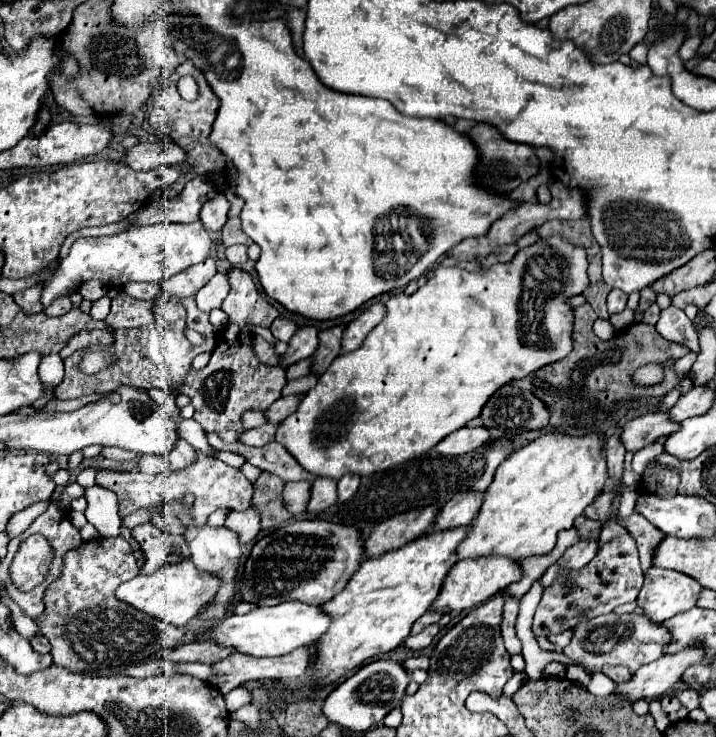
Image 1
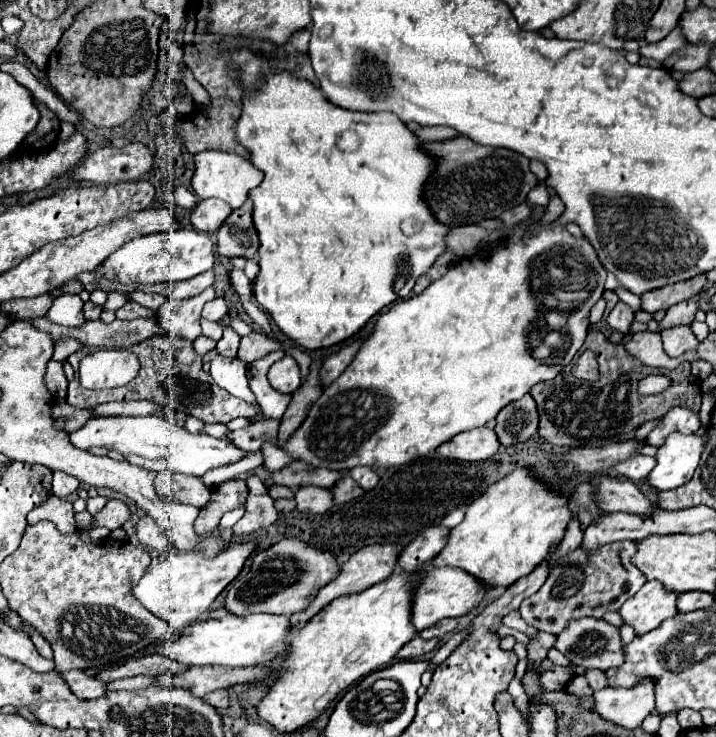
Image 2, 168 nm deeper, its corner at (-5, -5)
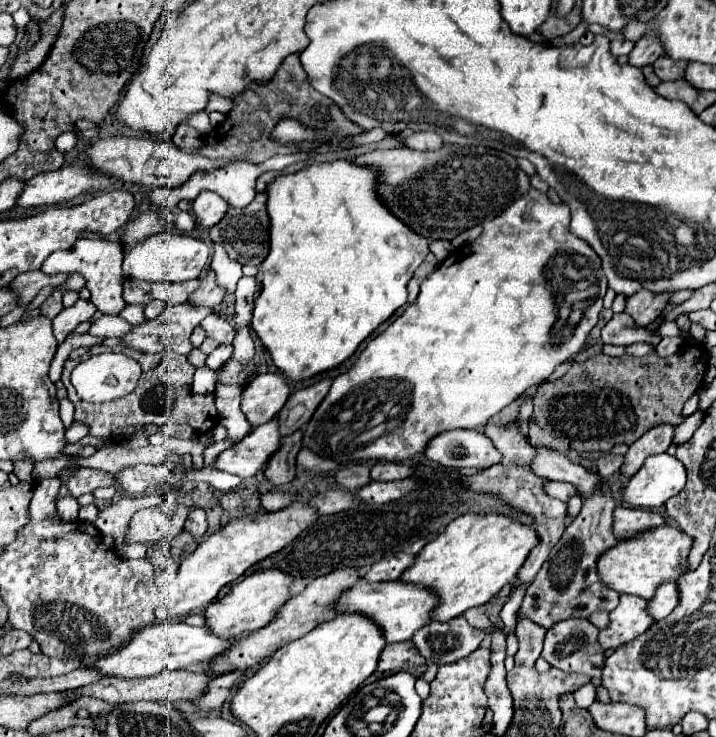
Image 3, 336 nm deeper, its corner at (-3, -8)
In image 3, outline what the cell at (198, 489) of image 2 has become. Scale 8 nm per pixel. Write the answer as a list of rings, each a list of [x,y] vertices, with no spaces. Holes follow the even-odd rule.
[[[194,506],[186,518],[186,526],[184,526],[190,534],[194,536],[202,536],[206,532],[206,512],[198,506]]]

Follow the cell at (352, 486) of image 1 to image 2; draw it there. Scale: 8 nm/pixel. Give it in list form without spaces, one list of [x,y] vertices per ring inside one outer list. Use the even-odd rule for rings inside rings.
[[[354,467],[352,471],[350,471],[350,477],[362,487],[362,489],[366,489],[366,491],[370,491],[370,489],[374,489],[376,487],[376,483],[378,483],[378,473],[372,469],[372,467]]]

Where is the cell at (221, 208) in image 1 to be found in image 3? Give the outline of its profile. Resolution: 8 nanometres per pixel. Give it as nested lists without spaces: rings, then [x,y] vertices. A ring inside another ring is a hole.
[[[202,192],[194,202],[192,202],[192,212],[196,218],[196,224],[202,228],[212,228],[218,224],[228,210],[228,204],[214,192]]]

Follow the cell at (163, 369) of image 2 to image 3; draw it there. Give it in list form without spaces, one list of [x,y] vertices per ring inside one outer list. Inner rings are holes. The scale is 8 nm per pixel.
[[[124,350],[128,356],[132,356],[134,360],[138,360],[142,364],[142,376],[140,382],[136,386],[136,390],[124,398],[118,400],[110,400],[104,404],[92,404],[82,400],[74,386],[70,384],[70,374],[74,370],[74,360],[68,360],[64,364],[64,372],[62,372],[62,382],[68,390],[68,398],[72,400],[76,414],[74,418],[78,422],[84,422],[90,426],[90,434],[98,436],[98,438],[112,438],[118,440],[118,428],[124,428],[128,424],[190,424],[196,432],[208,432],[212,428],[212,422],[216,420],[216,414],[212,416],[210,408],[212,408],[212,396],[200,396],[192,392],[192,374],[194,374],[194,366],[174,366],[174,354],[166,354],[160,362],[160,354],[148,354],[148,352],[136,352],[136,350]]]

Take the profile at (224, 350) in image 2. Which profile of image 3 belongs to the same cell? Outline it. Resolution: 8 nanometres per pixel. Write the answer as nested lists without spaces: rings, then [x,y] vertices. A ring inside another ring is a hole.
[[[218,346],[218,348],[208,356],[206,366],[212,368],[212,370],[218,370],[218,368],[222,368],[222,364],[230,358],[230,354],[232,354],[232,346]]]

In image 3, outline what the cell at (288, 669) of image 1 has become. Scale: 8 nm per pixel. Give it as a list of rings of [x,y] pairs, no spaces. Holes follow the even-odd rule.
[[[166,670],[156,676],[148,678],[106,678],[96,682],[94,686],[84,686],[72,690],[72,696],[92,696],[100,698],[108,704],[122,704],[122,702],[138,702],[138,700],[158,700],[158,702],[174,702],[174,700],[194,700],[204,694],[206,686],[210,684],[212,676],[206,672],[190,672],[190,670]]]

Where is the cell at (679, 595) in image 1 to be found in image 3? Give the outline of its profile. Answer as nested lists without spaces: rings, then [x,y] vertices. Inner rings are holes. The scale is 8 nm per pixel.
[[[626,594],[620,598],[618,608],[610,612],[610,626],[600,630],[598,634],[598,640],[602,642],[604,650],[614,650],[634,640],[654,624],[654,618],[650,616],[646,606],[648,600],[640,596]]]

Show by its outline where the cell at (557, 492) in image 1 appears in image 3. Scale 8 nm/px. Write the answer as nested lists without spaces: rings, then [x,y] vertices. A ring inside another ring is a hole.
[[[500,512],[464,514],[452,520],[442,534],[418,552],[414,566],[402,574],[402,580],[438,590],[440,604],[434,610],[432,620],[448,622],[472,606],[486,604],[502,586],[512,582],[538,542],[540,538],[534,524],[522,524]]]

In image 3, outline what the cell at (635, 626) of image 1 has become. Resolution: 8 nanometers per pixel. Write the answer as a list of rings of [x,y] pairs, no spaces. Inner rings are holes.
[[[584,618],[562,620],[562,622],[558,622],[558,626],[552,626],[548,630],[542,656],[550,662],[550,666],[556,666],[564,672],[578,672],[578,674],[586,674],[590,678],[600,678],[604,662],[606,662],[606,654],[598,642],[598,632],[600,630],[590,620],[584,620]]]

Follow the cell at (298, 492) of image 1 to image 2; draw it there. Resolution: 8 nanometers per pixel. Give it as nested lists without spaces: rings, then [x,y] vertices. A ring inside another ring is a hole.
[[[314,485],[300,487],[296,491],[294,499],[298,503],[298,511],[308,513],[308,515],[322,515],[324,511],[328,511],[334,505],[332,489],[322,489],[322,487],[314,487]]]

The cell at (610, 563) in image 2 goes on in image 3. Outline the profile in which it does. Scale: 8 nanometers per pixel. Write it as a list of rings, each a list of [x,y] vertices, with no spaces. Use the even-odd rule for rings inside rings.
[[[596,494],[590,502],[584,502],[582,512],[566,528],[560,542],[552,548],[548,560],[542,564],[538,578],[528,586],[520,606],[520,614],[524,618],[548,630],[560,620],[590,618],[590,614],[598,610],[612,612],[618,606],[620,594],[608,588],[598,574],[600,556],[618,542],[610,532],[614,508],[614,498],[606,498],[604,494]]]

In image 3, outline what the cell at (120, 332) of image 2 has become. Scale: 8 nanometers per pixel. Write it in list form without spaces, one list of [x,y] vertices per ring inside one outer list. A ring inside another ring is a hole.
[[[180,304],[180,306],[166,306],[166,310],[154,318],[154,320],[144,320],[142,324],[132,326],[132,330],[120,338],[122,346],[128,346],[132,350],[140,352],[176,352],[176,354],[190,354],[192,352],[192,342],[190,334],[196,324],[200,324],[212,310],[210,308],[194,308],[190,304]]]

